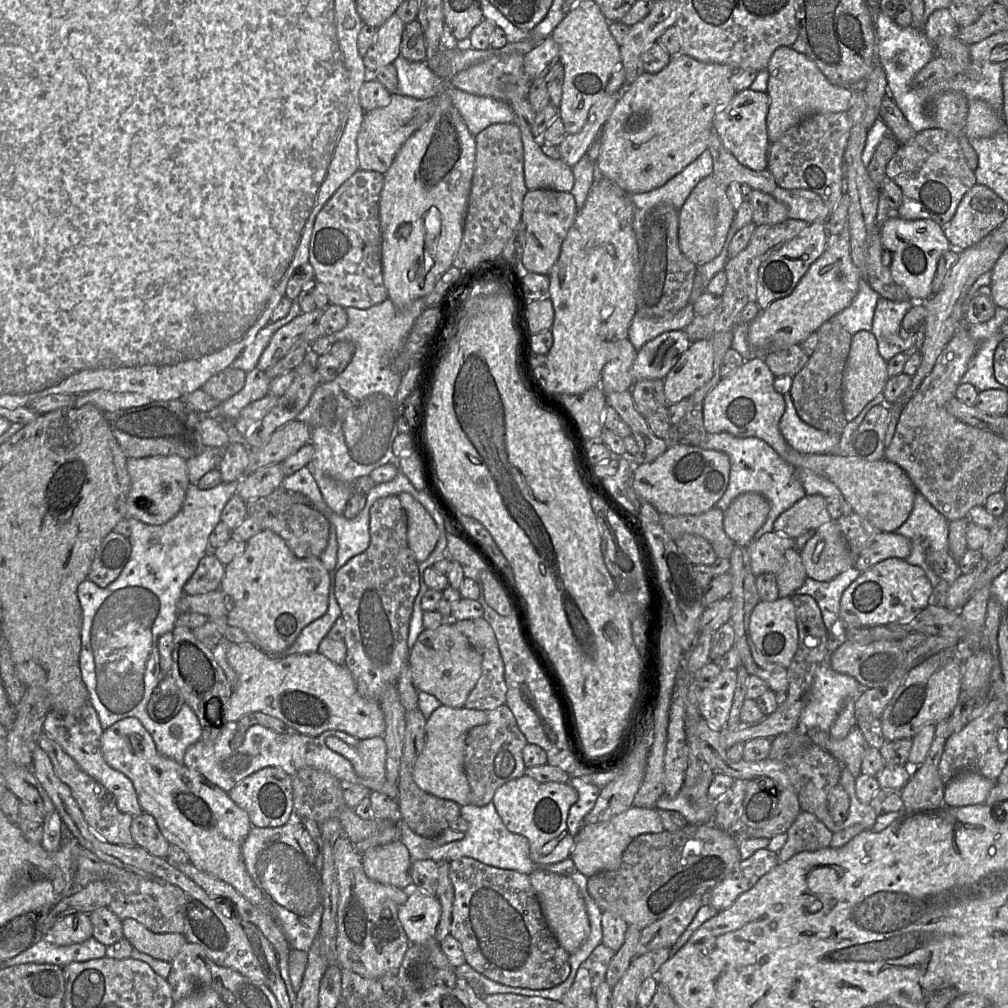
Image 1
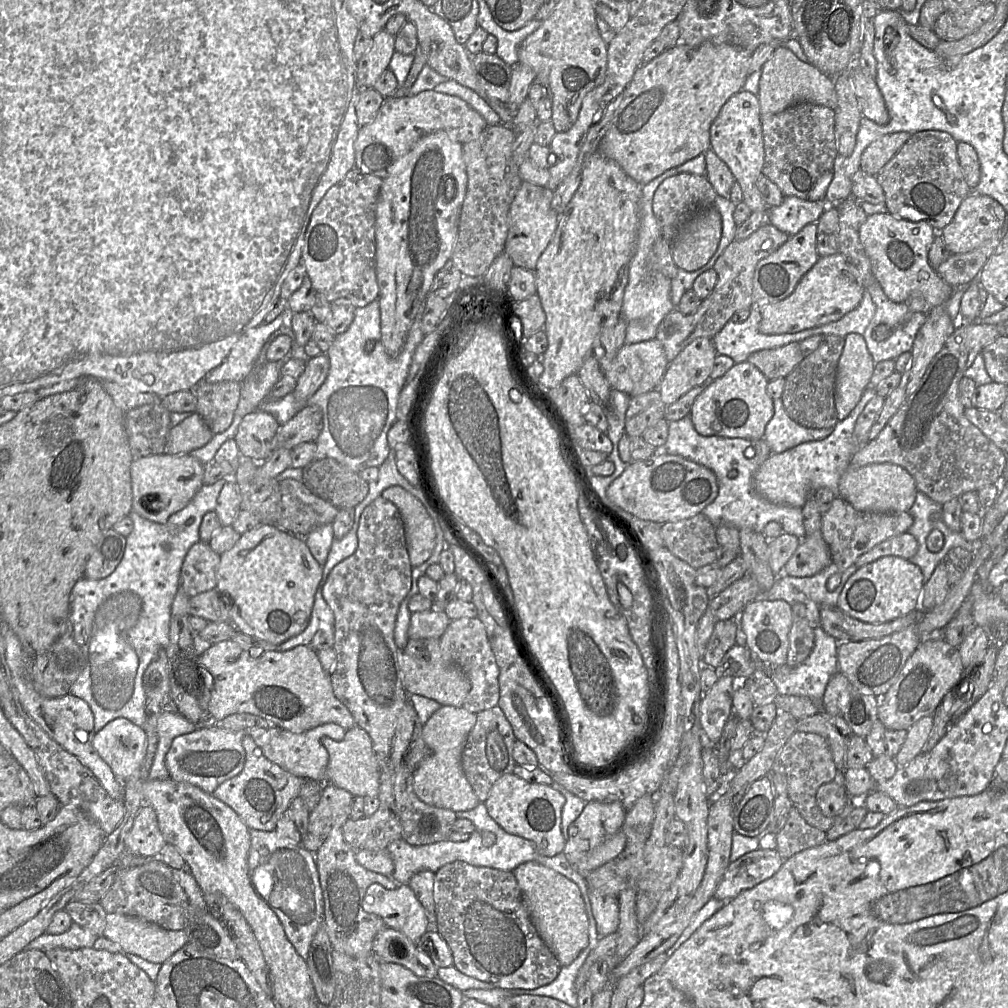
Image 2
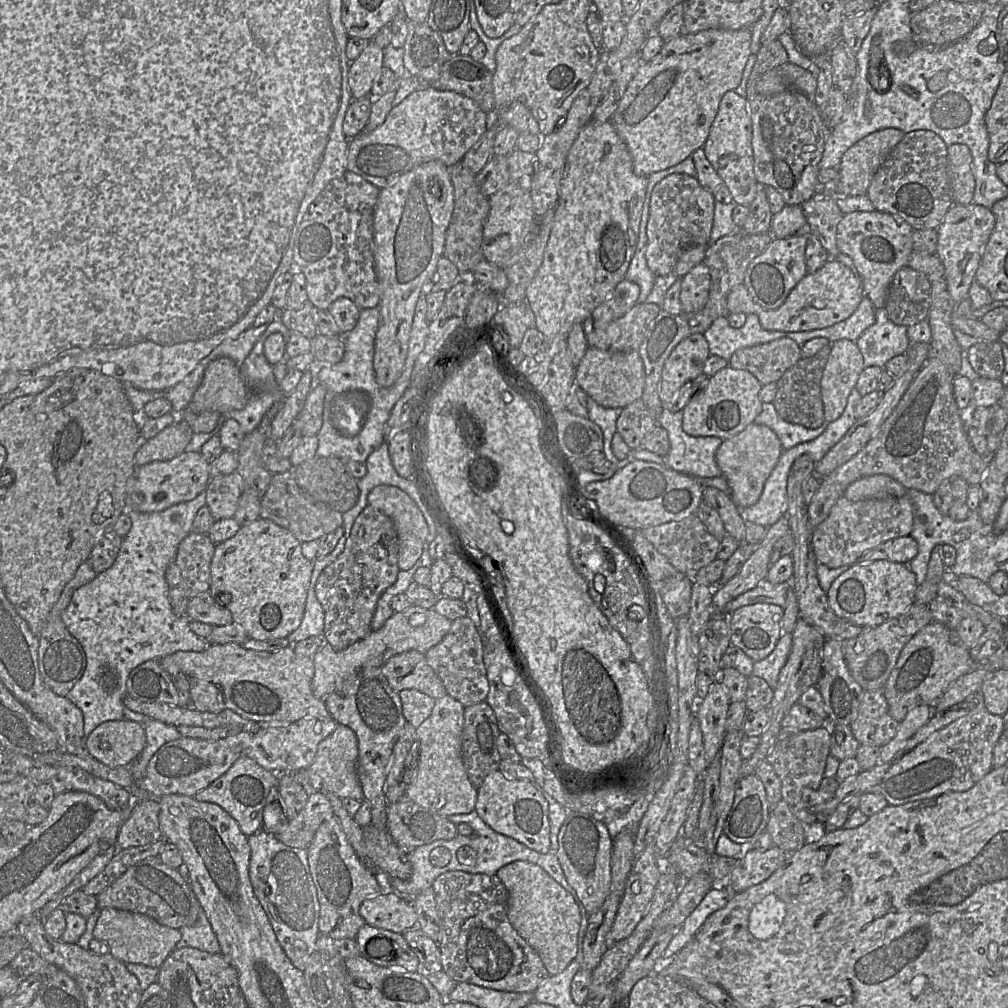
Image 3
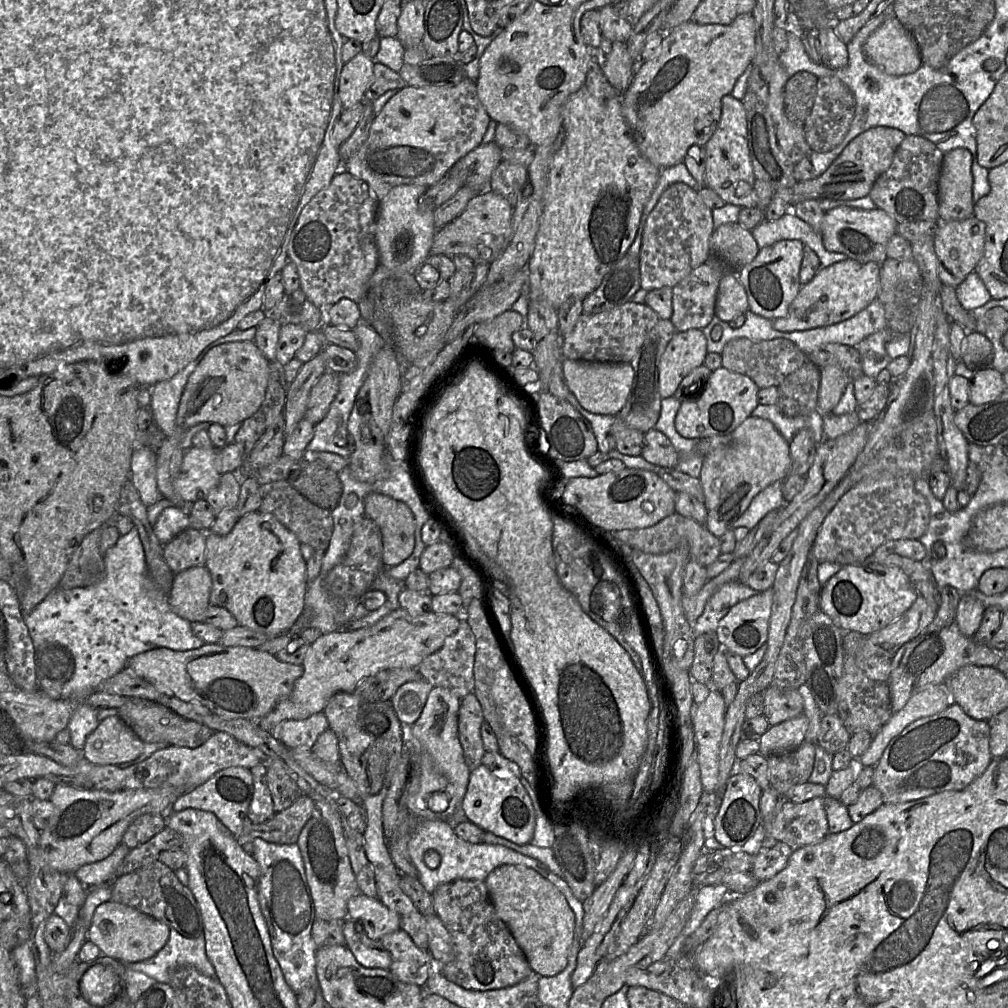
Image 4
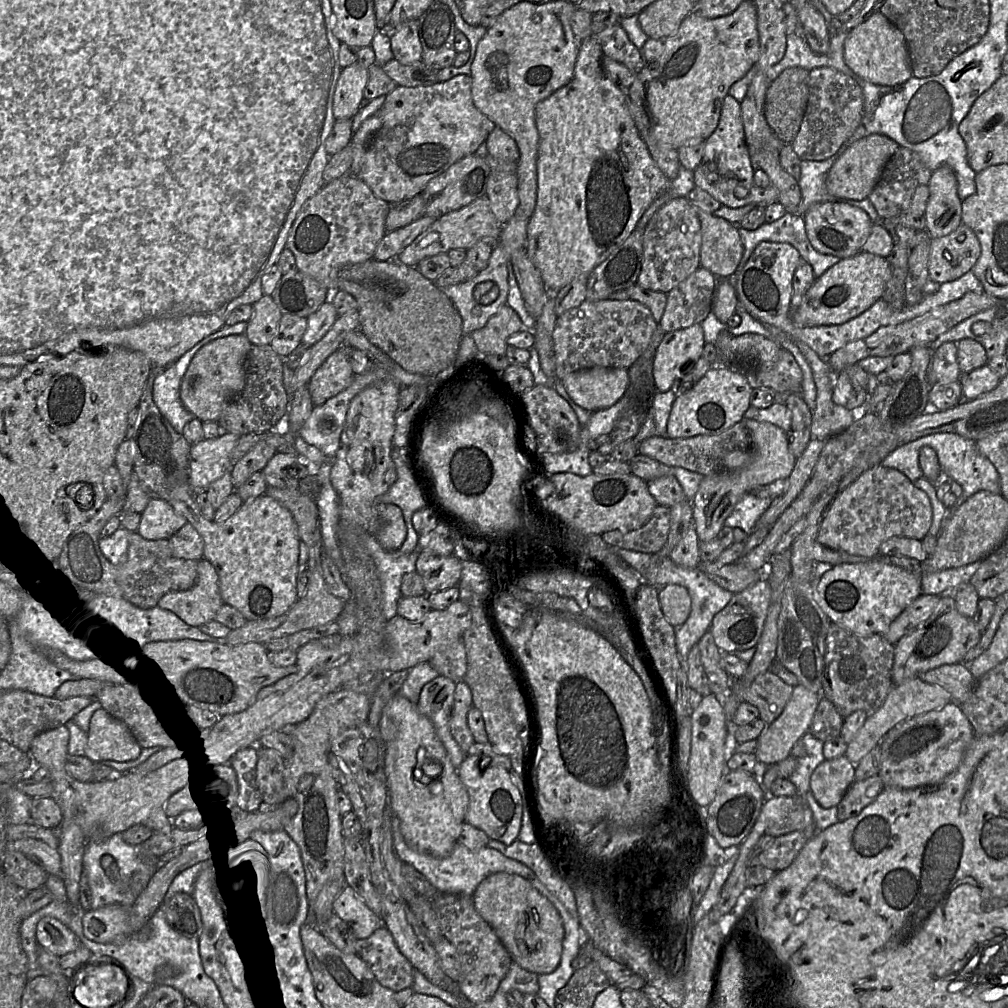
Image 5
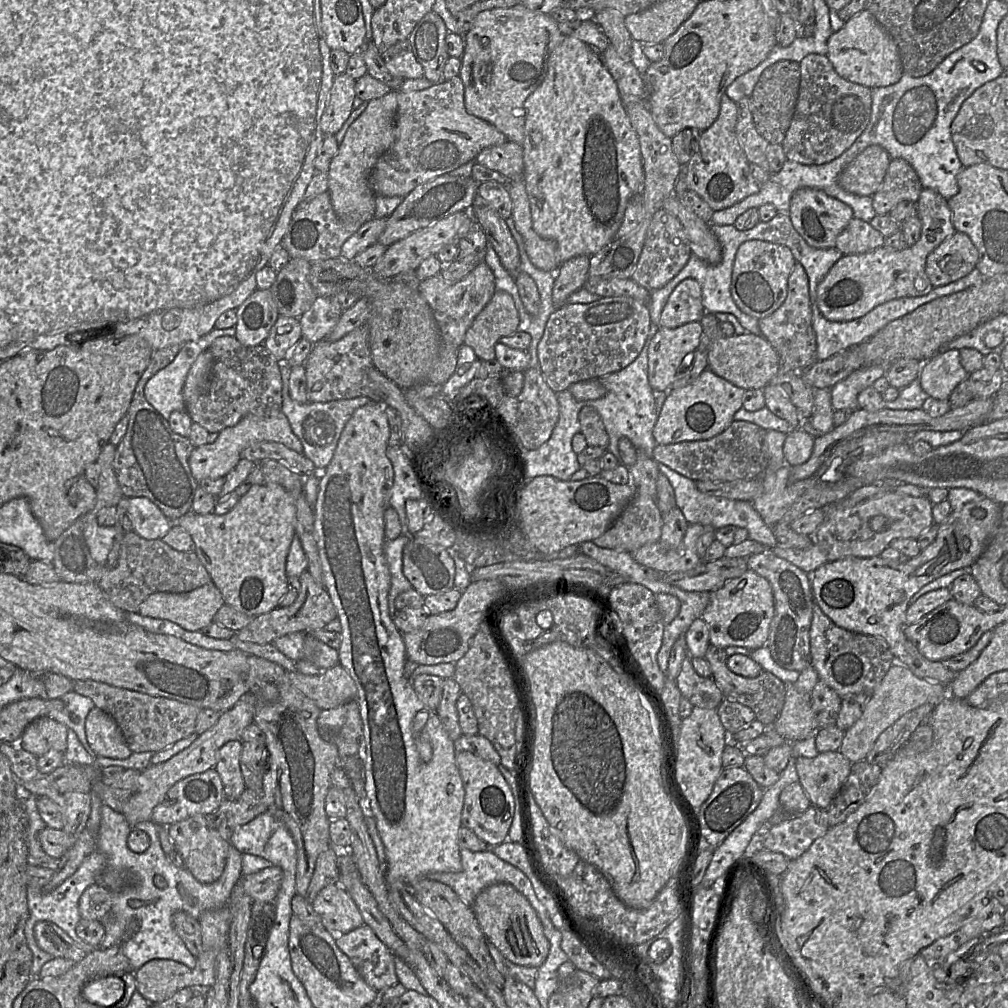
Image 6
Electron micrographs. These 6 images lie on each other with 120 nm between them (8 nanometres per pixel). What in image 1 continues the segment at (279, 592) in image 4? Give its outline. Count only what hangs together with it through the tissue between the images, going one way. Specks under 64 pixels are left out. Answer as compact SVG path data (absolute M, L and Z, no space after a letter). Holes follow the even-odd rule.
M261 529L246 541L243 552L225 565L220 590L226 595L229 621L240 628L251 643L265 653L278 653L287 649L310 623L324 615L328 609L330 576L319 557L300 558L275 532Z

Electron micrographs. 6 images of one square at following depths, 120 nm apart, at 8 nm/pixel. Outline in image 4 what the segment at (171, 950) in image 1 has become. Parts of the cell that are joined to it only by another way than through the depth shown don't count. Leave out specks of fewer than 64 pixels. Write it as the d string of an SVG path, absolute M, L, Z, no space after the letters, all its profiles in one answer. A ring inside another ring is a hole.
M110 900L100 904L94 911L86 939L98 946L104 956L116 959L123 963L130 963L144 961L155 956L167 943L169 934L170 928L164 923L131 906Z

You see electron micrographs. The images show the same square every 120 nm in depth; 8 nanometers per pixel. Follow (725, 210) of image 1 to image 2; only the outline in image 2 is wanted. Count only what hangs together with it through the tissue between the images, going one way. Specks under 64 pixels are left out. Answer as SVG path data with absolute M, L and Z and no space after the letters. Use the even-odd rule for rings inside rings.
M715 207L689 217L672 244L672 256L678 269L692 272L706 265L718 249L722 235L722 217Z

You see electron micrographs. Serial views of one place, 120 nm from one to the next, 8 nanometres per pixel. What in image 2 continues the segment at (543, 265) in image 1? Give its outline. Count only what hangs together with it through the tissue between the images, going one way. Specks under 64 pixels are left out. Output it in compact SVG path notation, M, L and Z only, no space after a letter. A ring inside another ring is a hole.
M522 182L509 210L509 231L504 247L504 253L512 259L515 267L534 271L540 256L551 242L559 222L559 213L552 207L553 196L553 191L546 187Z

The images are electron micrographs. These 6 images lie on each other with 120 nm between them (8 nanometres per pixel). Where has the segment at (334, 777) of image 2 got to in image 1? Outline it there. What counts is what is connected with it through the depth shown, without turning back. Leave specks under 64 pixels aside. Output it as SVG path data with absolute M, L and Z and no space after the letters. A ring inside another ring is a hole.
M328 737L326 746L348 759L358 776L386 781L386 744L383 737L363 739L351 746L336 737Z

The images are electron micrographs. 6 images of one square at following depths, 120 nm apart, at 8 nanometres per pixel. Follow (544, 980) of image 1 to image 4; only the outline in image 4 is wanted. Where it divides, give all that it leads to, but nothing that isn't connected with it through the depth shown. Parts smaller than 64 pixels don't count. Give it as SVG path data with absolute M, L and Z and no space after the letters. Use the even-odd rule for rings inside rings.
M455 880L448 882L440 885L431 897L434 913L441 920L451 938L453 959L445 965L437 965L437 969L448 981L466 990L488 991L516 985L531 973L535 973L509 928L496 915L484 881Z

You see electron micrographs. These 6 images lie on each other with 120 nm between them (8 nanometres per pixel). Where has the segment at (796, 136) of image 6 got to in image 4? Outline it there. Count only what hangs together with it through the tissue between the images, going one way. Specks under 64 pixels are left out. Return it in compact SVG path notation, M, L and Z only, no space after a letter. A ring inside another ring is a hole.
M837 77L818 78L815 101L804 123L804 133L811 152L825 153L839 145L846 136L856 110L851 90Z

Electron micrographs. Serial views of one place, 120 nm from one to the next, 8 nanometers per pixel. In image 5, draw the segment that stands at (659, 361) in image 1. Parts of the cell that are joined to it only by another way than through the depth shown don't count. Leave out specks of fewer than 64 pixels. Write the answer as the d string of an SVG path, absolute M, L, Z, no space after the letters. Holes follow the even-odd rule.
M594 367L571 372L561 383L578 406L595 412L613 406L623 397L629 372L626 368Z

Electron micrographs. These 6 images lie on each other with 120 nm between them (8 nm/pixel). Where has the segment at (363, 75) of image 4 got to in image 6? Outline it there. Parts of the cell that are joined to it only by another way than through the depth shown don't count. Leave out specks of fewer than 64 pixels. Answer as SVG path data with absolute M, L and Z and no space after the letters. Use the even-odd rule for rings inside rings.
M342 73L335 76L320 127L324 135L335 135L353 111L356 80Z

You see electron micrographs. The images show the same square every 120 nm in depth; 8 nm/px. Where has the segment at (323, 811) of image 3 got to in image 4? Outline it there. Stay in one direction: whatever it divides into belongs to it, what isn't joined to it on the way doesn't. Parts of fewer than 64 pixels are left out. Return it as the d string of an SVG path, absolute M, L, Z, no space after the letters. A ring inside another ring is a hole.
M302 795L290 807L275 813L262 823L255 824L246 818L241 835L236 839L241 846L255 838L278 845L296 844L304 825L312 816L314 807L314 801Z

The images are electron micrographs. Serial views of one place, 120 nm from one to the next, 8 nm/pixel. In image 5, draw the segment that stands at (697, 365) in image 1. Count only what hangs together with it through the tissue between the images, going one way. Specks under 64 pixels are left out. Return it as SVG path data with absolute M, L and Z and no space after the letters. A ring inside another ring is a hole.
M701 324L667 332L655 354L653 376L658 392L671 390L681 371L702 356L705 345ZM687 366L687 367L686 367Z

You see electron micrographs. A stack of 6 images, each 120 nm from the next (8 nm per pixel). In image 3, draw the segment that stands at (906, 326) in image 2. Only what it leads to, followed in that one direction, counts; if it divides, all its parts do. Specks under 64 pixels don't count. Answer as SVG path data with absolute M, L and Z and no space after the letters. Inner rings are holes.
M884 307L876 308L875 316L874 324L867 328L856 341L857 347L863 355L865 368L871 366L884 368L886 363L895 356L906 354L910 346L907 336L908 327L893 323Z

